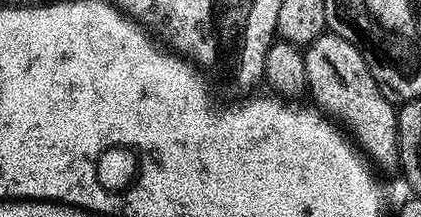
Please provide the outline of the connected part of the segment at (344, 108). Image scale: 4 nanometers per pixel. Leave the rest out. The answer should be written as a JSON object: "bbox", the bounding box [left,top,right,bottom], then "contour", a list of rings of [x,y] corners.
{"bbox":[303,31,398,170],"contour":[[[325,31],[306,46],[303,62],[309,97],[316,101],[312,102],[319,112],[345,130],[346,136],[358,146],[362,156],[376,170],[398,170],[397,109],[394,104],[391,106],[392,98],[369,71],[361,51],[357,51],[357,47],[349,43],[349,39],[341,39],[341,35]]]}

